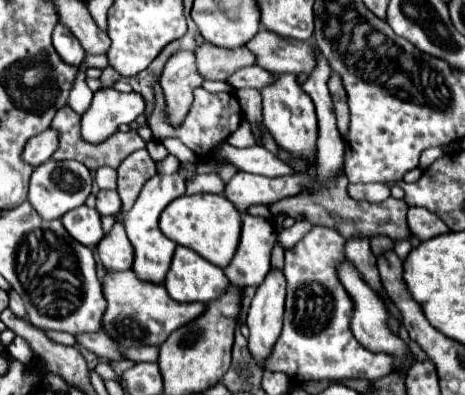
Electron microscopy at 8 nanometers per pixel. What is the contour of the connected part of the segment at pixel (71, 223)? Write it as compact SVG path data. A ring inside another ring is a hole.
M86 205L68 211L62 217L64 227L68 229L68 233L72 235L72 239L76 239L78 243L94 249L100 239L104 237L102 233L102 225L100 225L100 213L96 213L96 209L90 209Z

